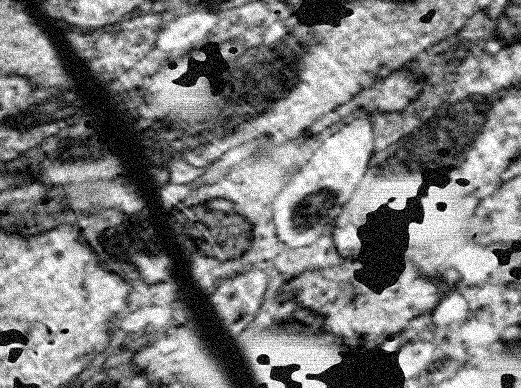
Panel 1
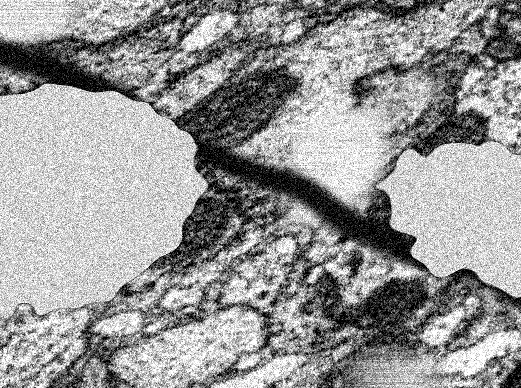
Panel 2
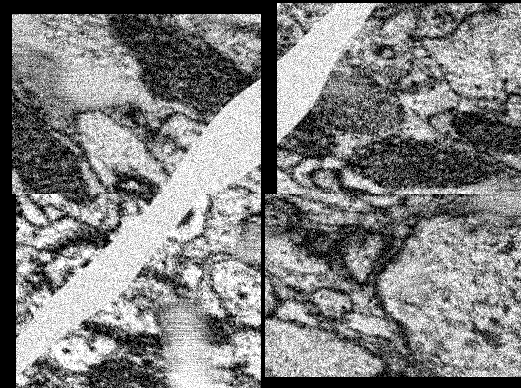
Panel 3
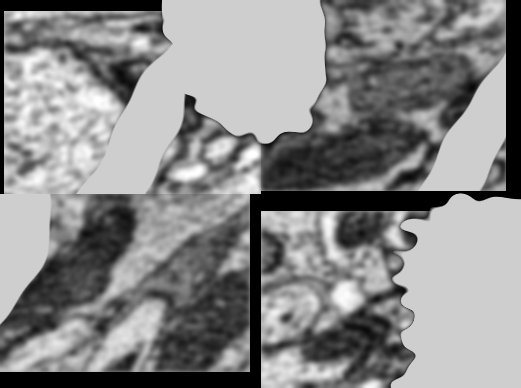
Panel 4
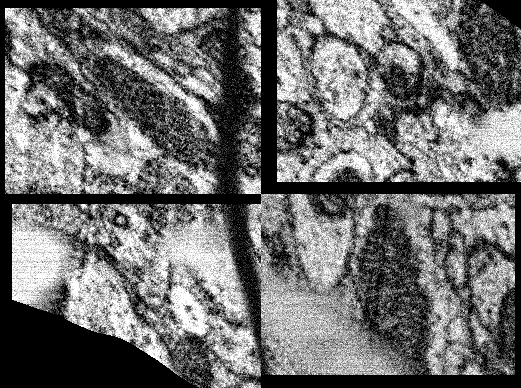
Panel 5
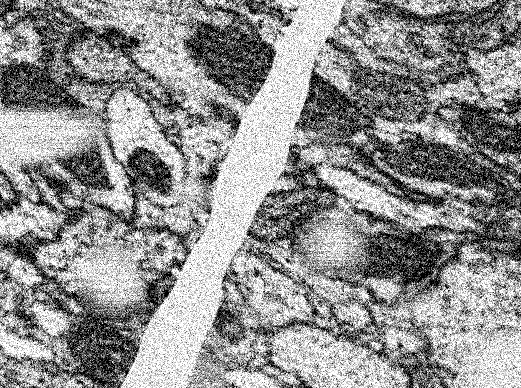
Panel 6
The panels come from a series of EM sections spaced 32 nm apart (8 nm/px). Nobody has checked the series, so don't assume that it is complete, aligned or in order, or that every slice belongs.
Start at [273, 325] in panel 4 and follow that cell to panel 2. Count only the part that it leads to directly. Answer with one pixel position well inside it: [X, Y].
[257, 282]

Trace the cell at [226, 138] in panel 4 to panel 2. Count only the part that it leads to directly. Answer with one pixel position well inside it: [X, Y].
[181, 302]

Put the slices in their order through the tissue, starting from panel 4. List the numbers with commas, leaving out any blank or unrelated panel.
4, 3, 5, 1, 6, 2

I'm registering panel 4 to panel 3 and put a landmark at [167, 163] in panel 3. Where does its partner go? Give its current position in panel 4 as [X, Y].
[81, 362]

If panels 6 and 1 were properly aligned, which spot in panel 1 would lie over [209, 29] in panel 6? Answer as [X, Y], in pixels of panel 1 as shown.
[271, 64]

